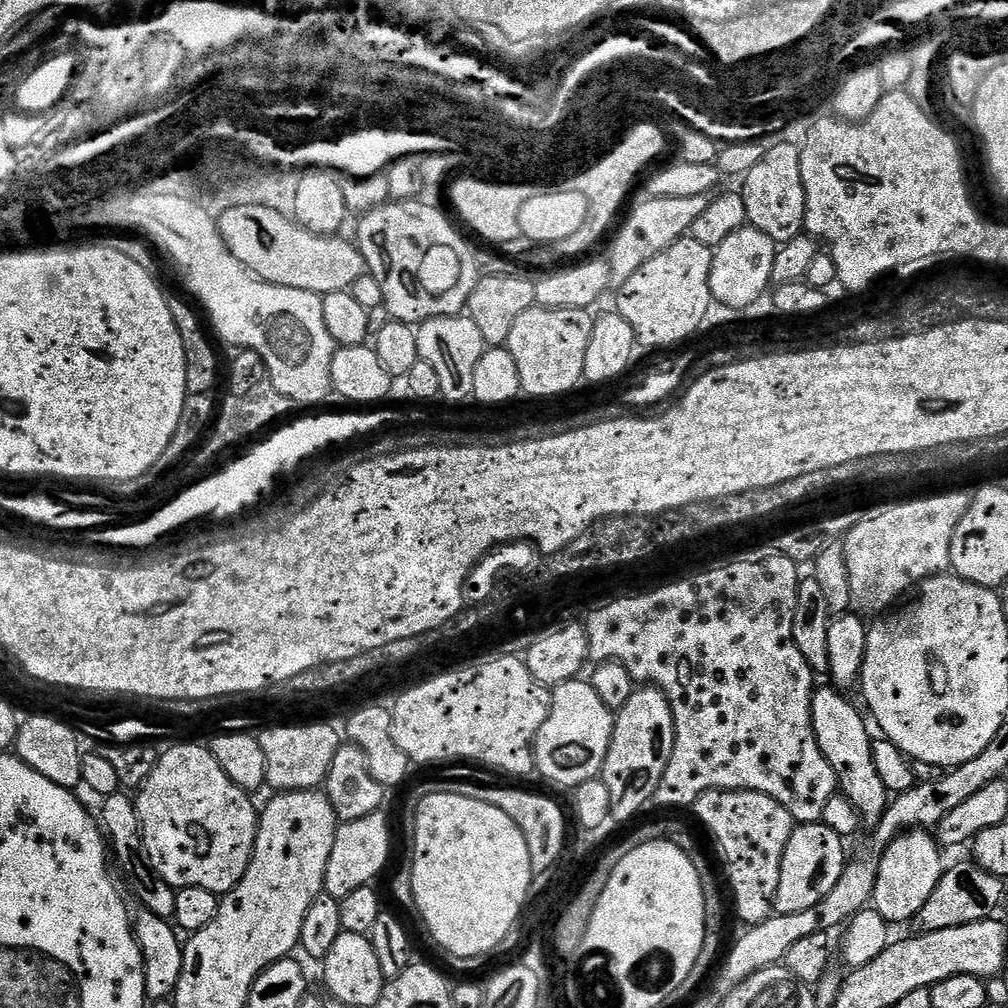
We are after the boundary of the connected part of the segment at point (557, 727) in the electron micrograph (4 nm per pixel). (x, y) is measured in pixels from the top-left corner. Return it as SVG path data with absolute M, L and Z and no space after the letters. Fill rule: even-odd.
M584 678L557 684L551 694L552 709L536 735L534 768L550 783L575 790L582 782L601 775L610 748L614 712L598 698L594 686Z

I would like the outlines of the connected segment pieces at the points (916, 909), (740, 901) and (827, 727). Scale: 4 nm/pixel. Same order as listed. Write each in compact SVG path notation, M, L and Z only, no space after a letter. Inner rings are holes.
M923 828L902 832L894 842L890 842L880 859L878 882L874 882L871 902L871 907L882 914L890 926L904 924L907 920L915 921L919 917L922 906L926 906L930 894L934 894L934 886L938 886L946 867L940 852L942 848L935 835Z
M719 788L698 797L694 811L716 839L741 925L766 922L766 918L774 915L778 878L782 878L782 854L786 854L786 842L790 842L794 827L790 810L786 810L782 802L761 792Z
M832 686L827 687L817 687L812 693L812 725L816 741L826 762L830 762L834 770L839 791L846 798L850 798L850 802L854 802L854 810L858 810L865 825L875 826L884 817L884 811L888 809L890 793L874 766L872 753L874 736L873 733L868 733L869 721L863 711L860 713L844 697L847 695L843 691Z

